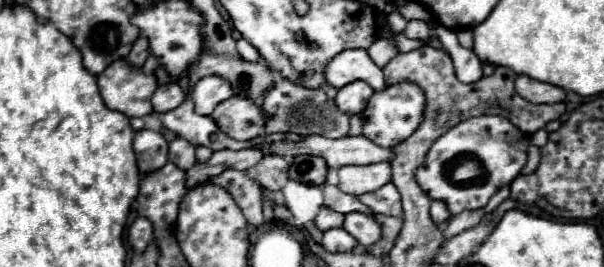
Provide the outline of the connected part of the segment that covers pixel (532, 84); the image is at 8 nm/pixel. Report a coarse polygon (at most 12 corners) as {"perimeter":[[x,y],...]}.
{"perimeter":[[516,78],[516,92],[534,104],[564,102],[562,88]]}

